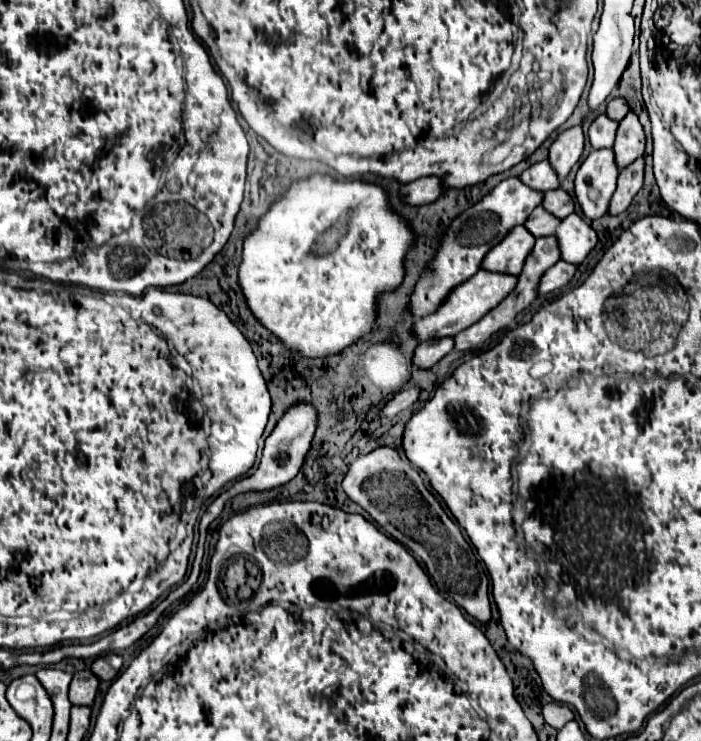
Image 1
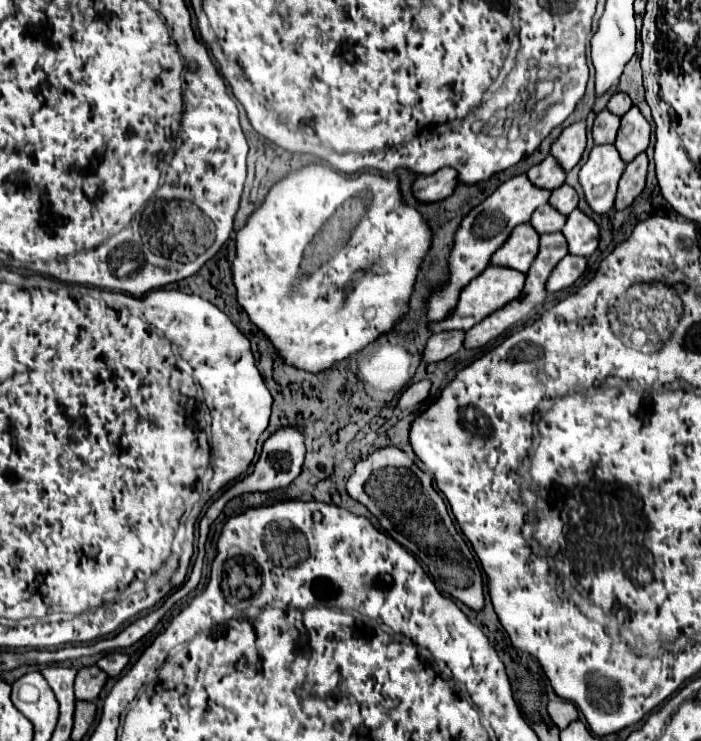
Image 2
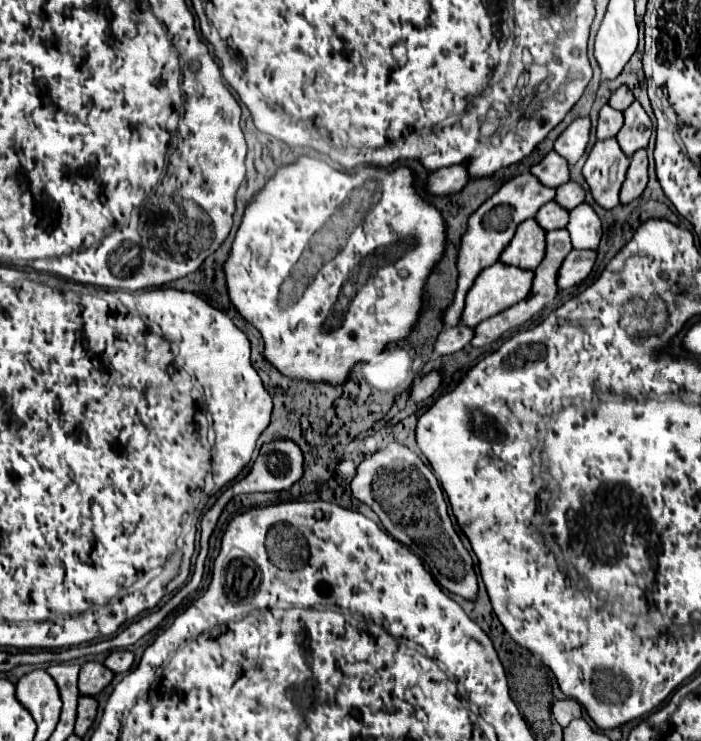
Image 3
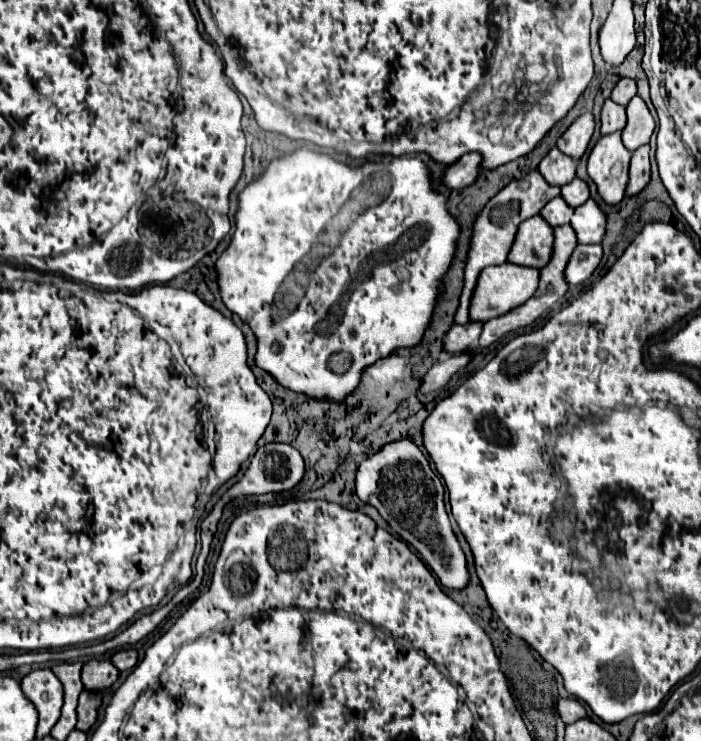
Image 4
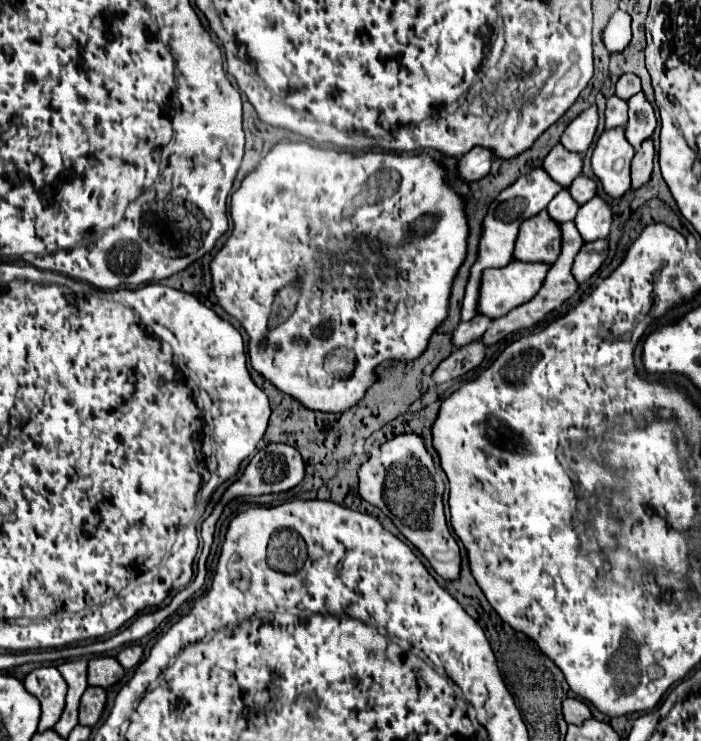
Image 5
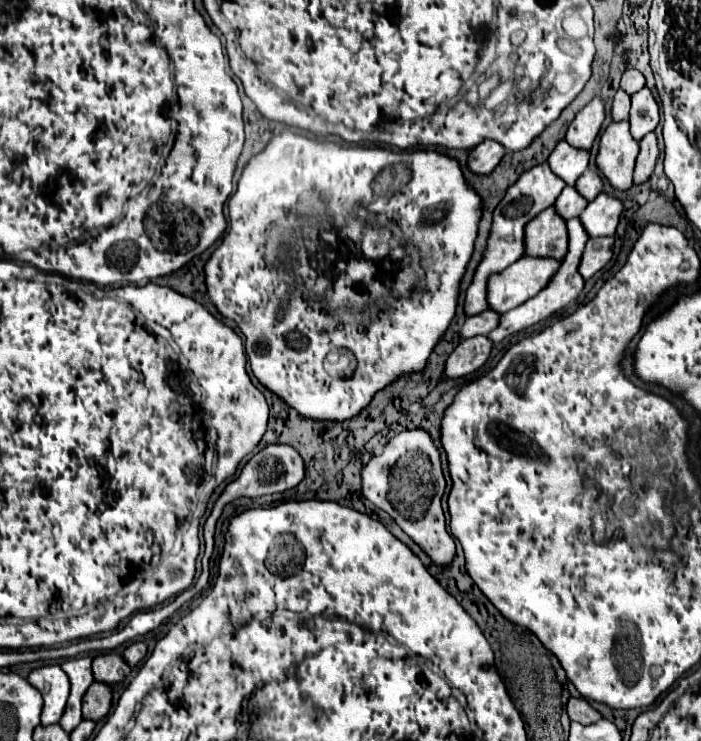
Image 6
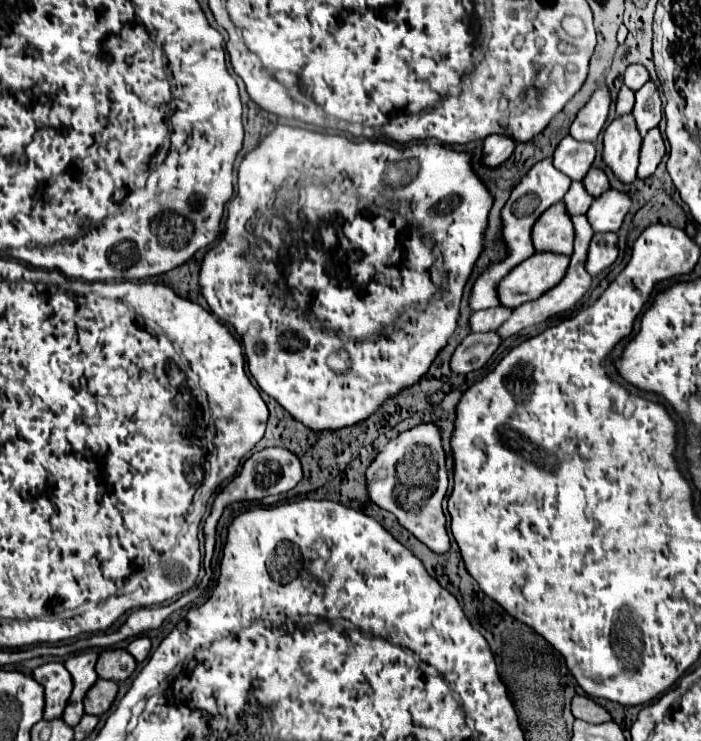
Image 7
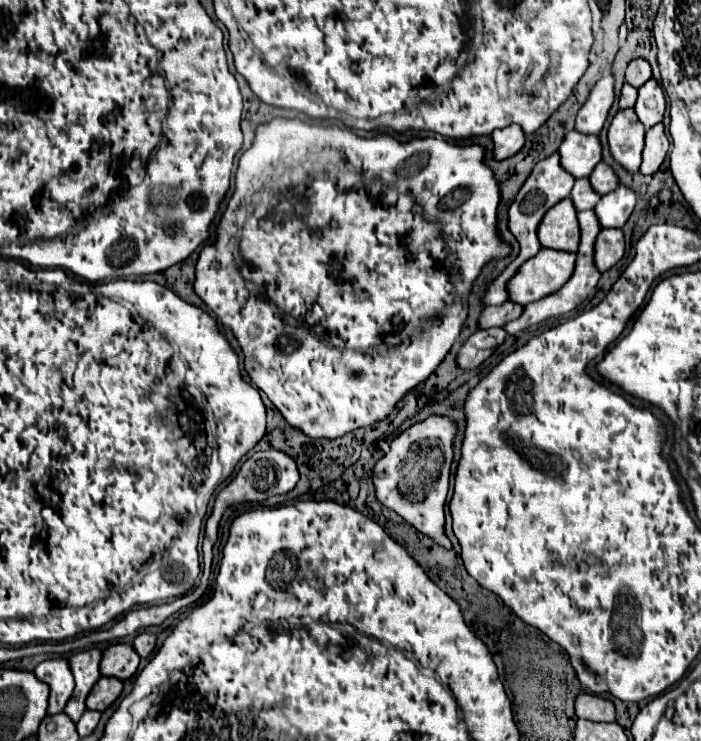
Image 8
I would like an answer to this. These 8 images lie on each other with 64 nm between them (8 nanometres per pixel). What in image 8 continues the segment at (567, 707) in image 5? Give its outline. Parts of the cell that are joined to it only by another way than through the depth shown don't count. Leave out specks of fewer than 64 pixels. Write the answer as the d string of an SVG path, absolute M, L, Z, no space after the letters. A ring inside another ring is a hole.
M582 692L576 698L576 714L578 714L578 718L586 718L586 720L614 722L616 720L616 706L612 700L608 700L604 696Z

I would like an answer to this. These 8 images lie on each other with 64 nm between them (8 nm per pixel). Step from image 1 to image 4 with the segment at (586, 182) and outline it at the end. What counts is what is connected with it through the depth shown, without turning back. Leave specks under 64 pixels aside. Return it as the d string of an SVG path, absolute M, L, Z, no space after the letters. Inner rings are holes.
M622 132L602 136L590 152L588 174L608 204L618 204L628 186L628 164L632 152L622 144Z

